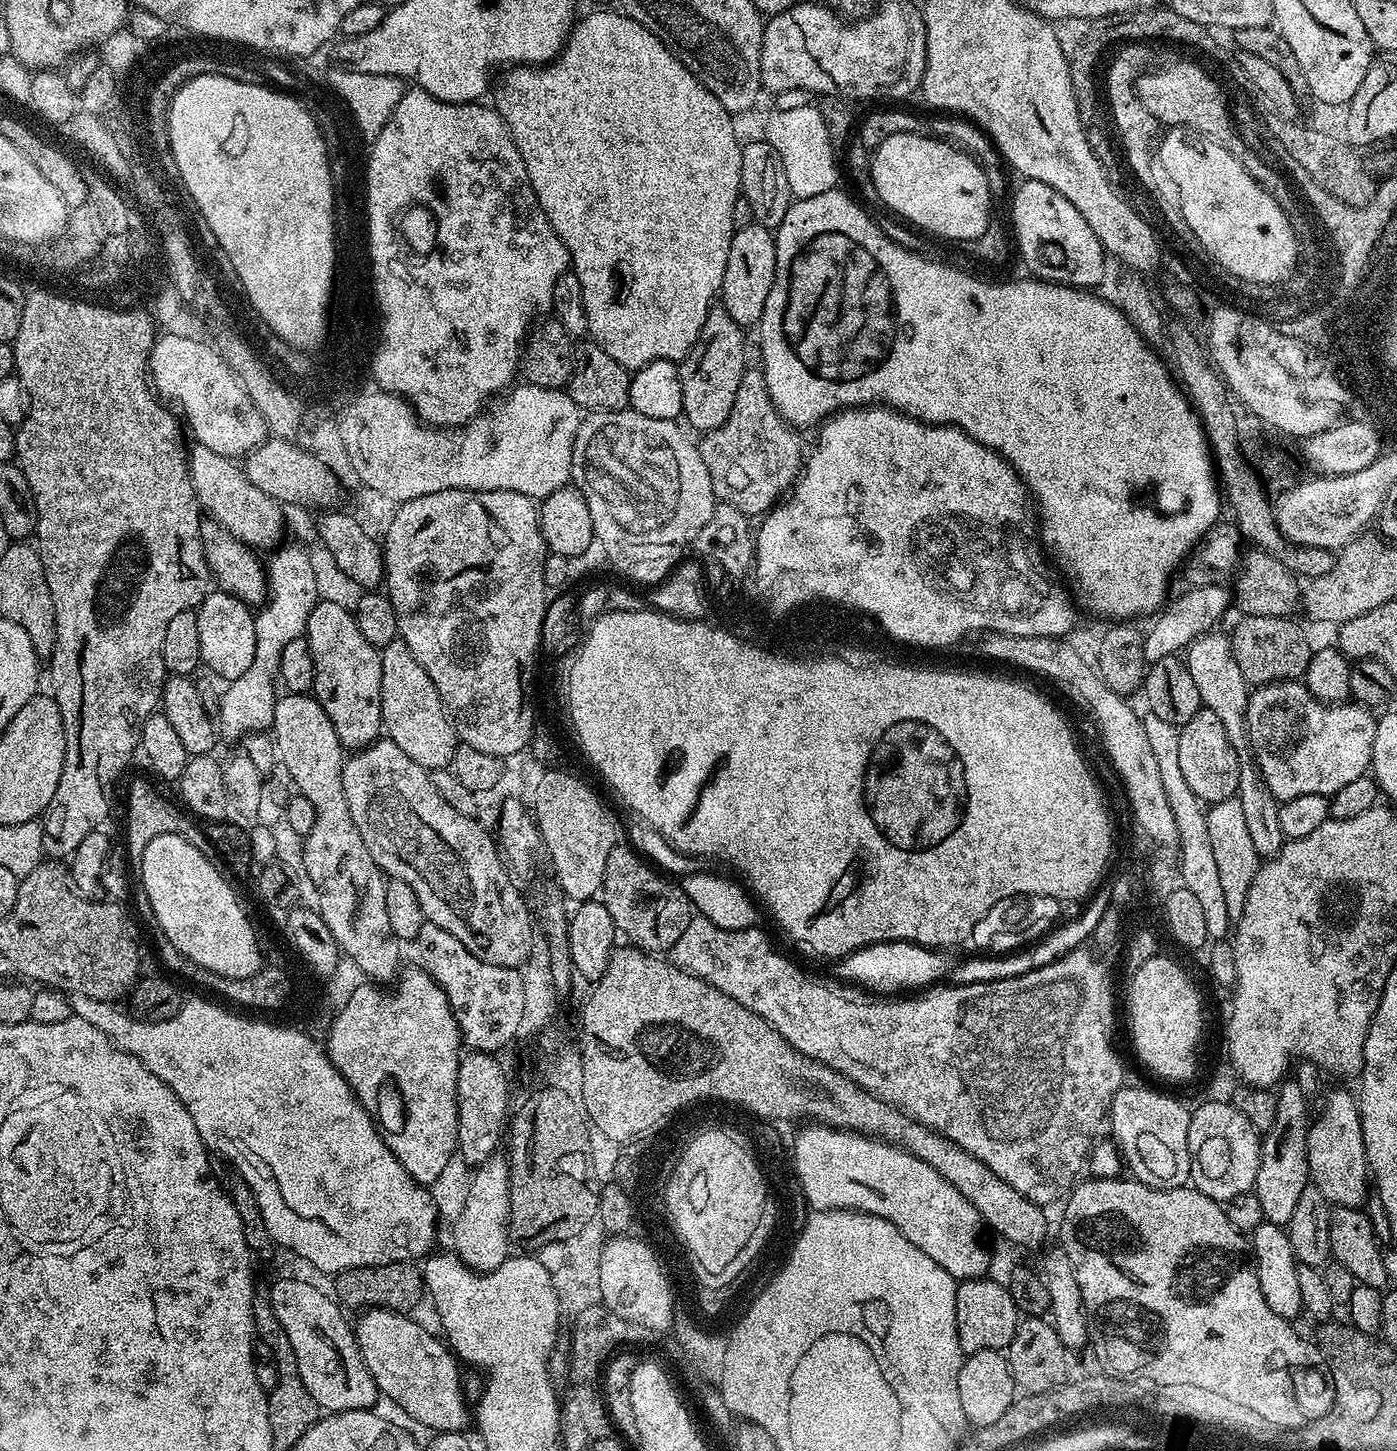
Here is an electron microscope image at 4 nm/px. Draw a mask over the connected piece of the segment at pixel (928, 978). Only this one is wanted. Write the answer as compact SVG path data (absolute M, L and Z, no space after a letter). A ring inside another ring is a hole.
M884 941L860 948L843 957L837 964L837 977L846 982L873 990L898 990L914 986L927 986L937 983L938 978L947 975L950 961L943 951L930 949L924 945L912 944L908 941Z

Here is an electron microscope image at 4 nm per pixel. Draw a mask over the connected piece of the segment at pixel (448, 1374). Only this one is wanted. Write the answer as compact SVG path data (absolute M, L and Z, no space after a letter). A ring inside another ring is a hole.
M370 1308L361 1316L354 1324L356 1341L377 1389L433 1433L465 1431L470 1424L470 1408L462 1391L461 1365L447 1343L402 1312Z

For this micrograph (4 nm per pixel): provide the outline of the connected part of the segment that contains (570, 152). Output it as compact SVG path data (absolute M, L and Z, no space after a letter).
M620 10L592 12L589 16L583 16L573 23L564 49L552 63L512 66L503 73L504 77L499 77L500 85L498 80L494 88L494 107L506 122L522 154L522 162L526 162L526 174L534 186L546 218L550 218L550 226L554 226L558 238L562 238L562 242L568 247L571 271L575 272L578 282L582 282L582 302L586 310L588 336L595 344L602 346L602 350L606 350L606 354L610 354L614 362L629 370L644 368L655 360L680 362L696 344L726 274L726 258L730 254L734 231L734 202L741 195L742 144L741 141L736 141L736 128L732 125L733 113L727 112L722 102L718 102L718 98L714 98L714 94L710 94L710 90L702 86L700 79L657 36L650 34L646 26L634 22L634 18L624 15Z

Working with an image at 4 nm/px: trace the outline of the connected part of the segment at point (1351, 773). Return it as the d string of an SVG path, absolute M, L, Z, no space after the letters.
M1273 680L1271 684L1261 684L1248 697L1248 734L1252 751L1258 761L1258 767L1263 773L1265 782L1269 786L1270 794L1279 802L1298 798L1302 794L1322 794L1331 798L1342 786L1354 782L1354 778L1365 775L1372 766L1372 751L1374 750L1374 730L1376 729L1377 717L1369 709L1355 703L1324 704L1314 694L1310 694L1308 687L1300 680Z

